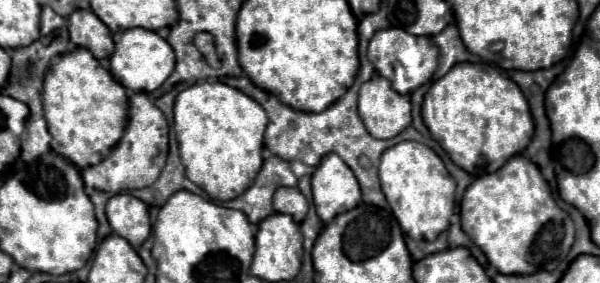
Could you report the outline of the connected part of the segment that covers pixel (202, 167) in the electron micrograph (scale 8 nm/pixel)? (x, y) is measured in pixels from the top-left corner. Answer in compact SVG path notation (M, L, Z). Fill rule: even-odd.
M204 81L184 89L174 103L174 131L178 143L182 143L180 159L186 167L186 177L214 201L228 201L242 195L262 167L266 125L266 111L240 89L220 81Z

